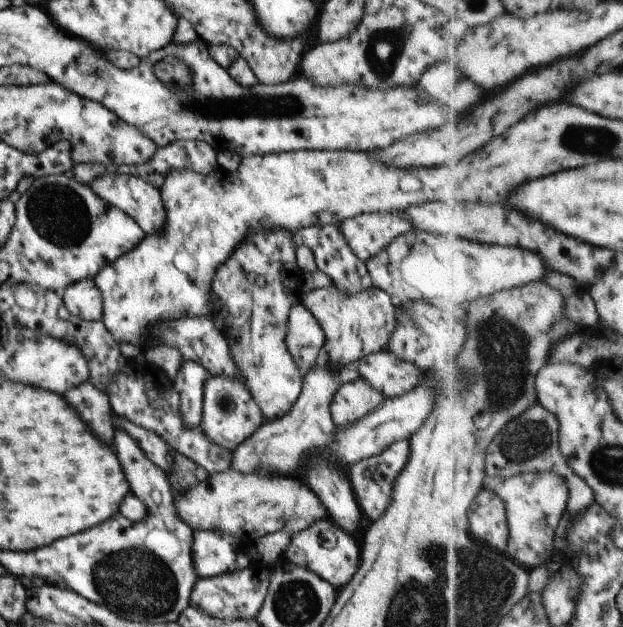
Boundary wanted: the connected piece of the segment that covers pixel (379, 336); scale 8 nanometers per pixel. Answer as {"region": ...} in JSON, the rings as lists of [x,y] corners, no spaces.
{"region":[[[333,287],[314,288],[304,291],[300,299],[301,304],[314,315],[322,327],[326,338],[326,363],[335,370],[340,371],[346,365],[358,362],[372,353],[388,350],[388,341],[397,326],[397,317],[396,304],[384,290],[372,287],[356,295],[348,295]]]}

